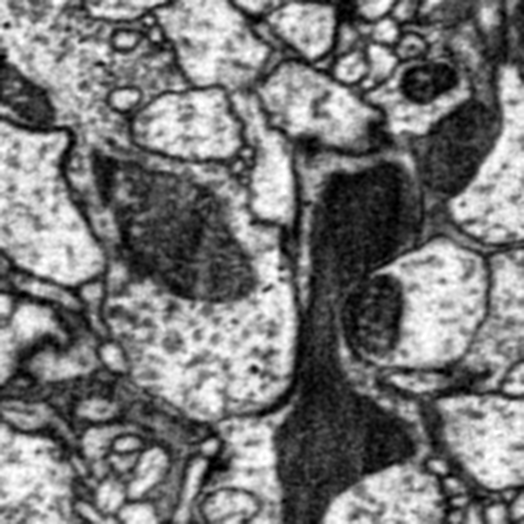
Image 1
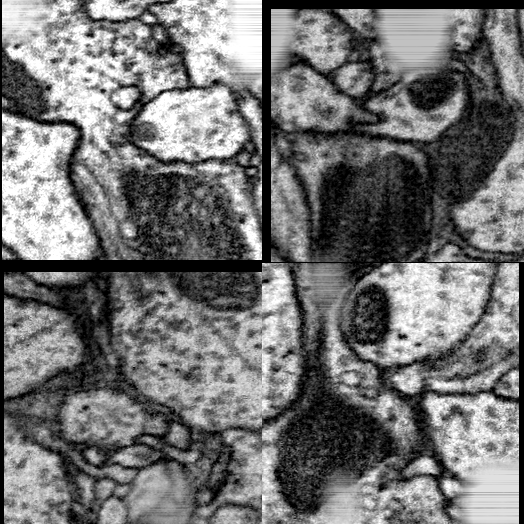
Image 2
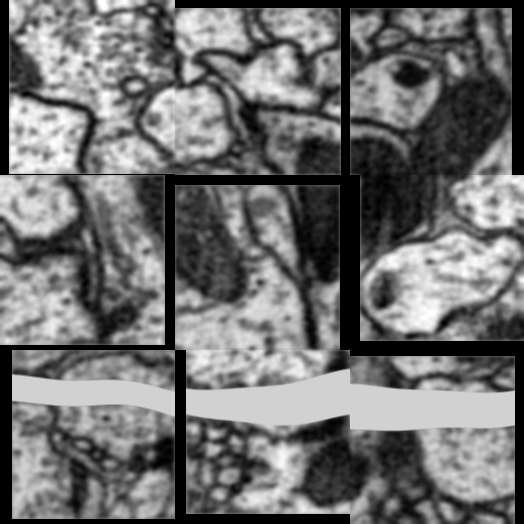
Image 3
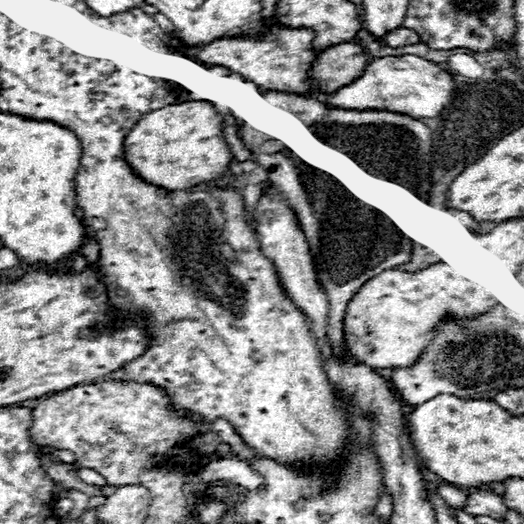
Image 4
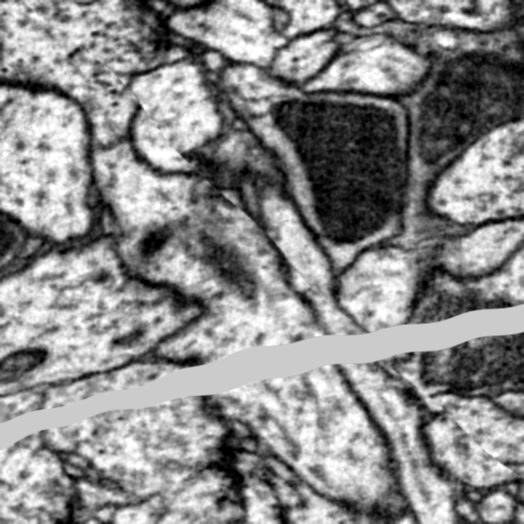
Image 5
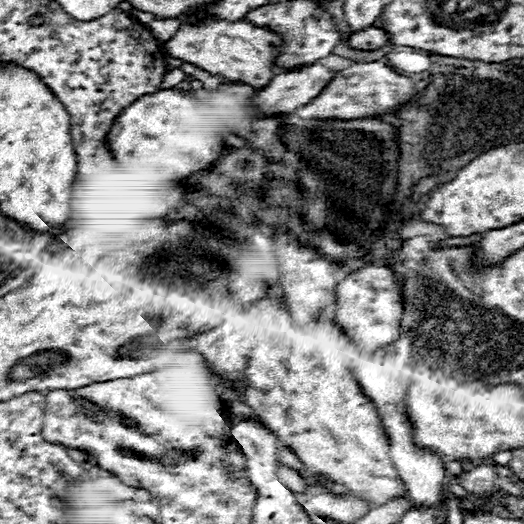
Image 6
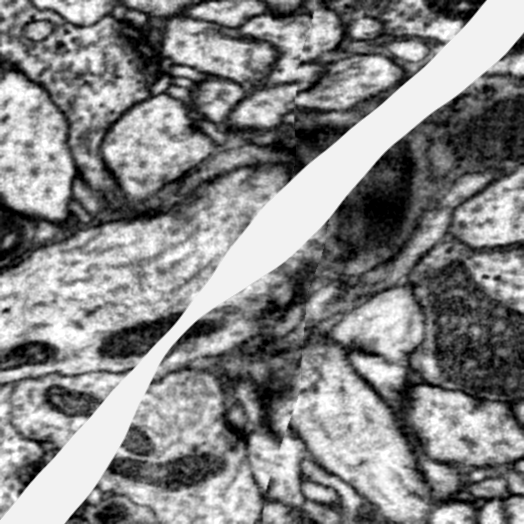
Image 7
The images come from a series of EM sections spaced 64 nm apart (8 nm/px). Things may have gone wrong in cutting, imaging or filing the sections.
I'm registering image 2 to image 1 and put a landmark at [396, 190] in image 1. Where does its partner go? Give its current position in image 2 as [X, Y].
[404, 199]

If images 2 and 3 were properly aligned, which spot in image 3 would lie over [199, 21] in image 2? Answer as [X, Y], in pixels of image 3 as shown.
[189, 21]

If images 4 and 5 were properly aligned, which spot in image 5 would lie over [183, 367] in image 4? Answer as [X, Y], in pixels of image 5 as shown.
[194, 348]

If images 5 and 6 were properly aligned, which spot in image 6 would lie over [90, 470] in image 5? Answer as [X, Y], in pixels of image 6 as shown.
[92, 458]

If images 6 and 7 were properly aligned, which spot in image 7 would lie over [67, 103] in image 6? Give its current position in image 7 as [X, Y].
[67, 111]

